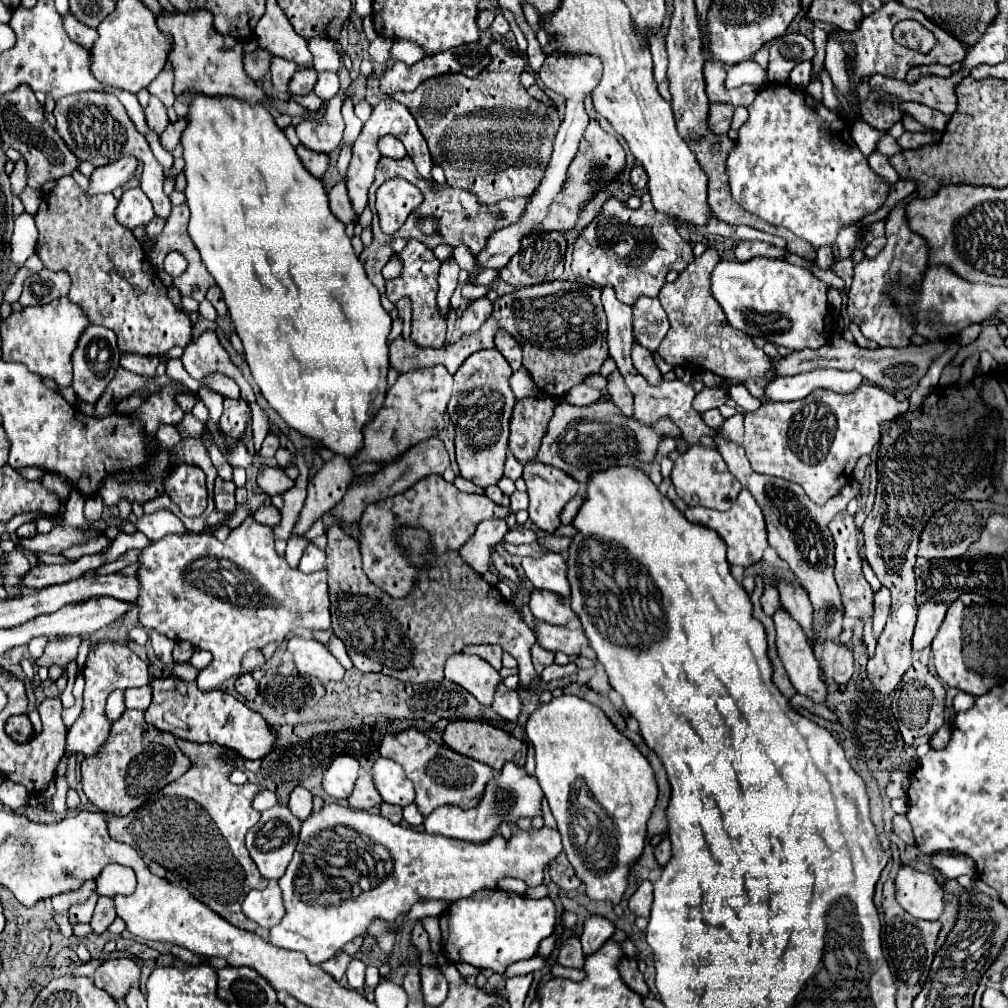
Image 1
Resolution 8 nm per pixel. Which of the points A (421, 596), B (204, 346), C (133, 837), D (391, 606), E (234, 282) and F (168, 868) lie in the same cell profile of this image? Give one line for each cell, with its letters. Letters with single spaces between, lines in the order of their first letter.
A D
B
C F
E

